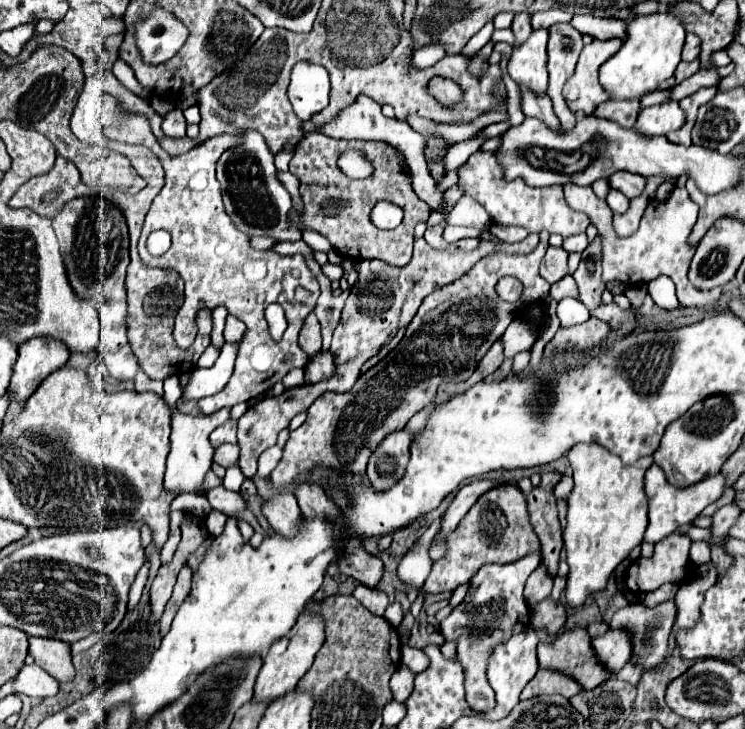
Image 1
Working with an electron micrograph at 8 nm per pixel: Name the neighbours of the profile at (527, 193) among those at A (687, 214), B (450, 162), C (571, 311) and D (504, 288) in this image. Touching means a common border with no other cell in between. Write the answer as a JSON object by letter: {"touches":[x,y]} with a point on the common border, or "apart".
{"A":{"touches":[573,208]},"B":{"touches":[468,158]},"C":"apart","D":"apart"}

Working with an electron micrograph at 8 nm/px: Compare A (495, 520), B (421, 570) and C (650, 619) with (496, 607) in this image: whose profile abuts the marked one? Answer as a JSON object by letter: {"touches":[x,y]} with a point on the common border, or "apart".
{"A":{"touches":[502,563]},"B":"apart","C":"apart"}

